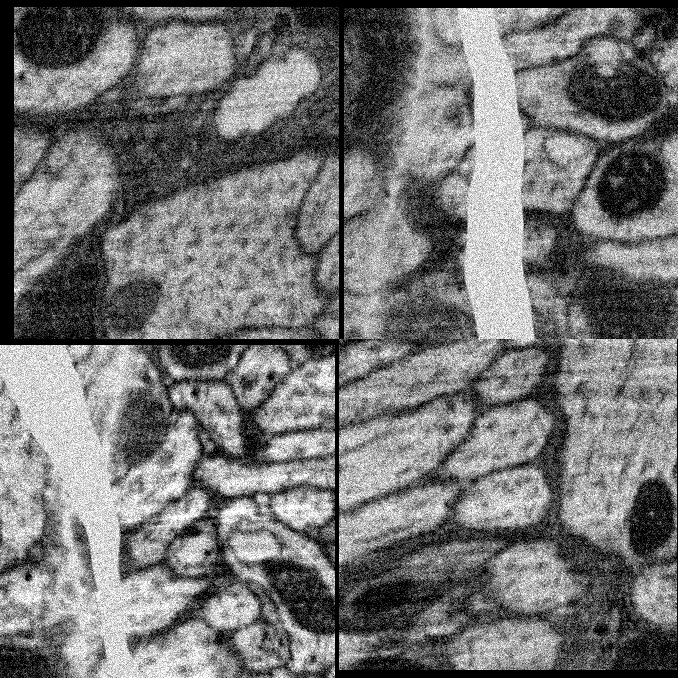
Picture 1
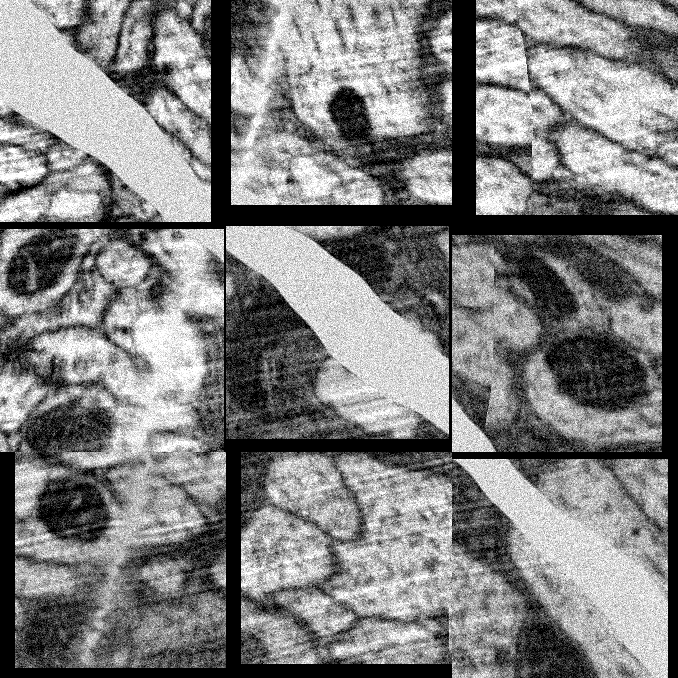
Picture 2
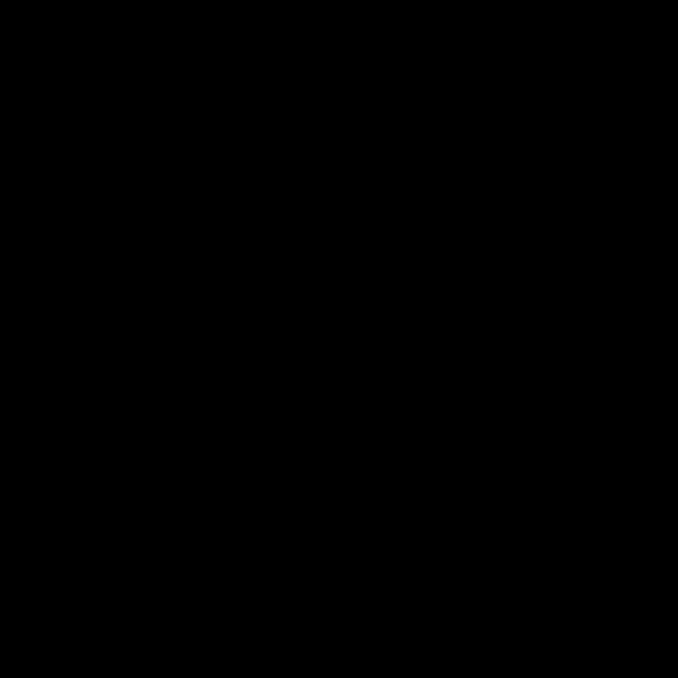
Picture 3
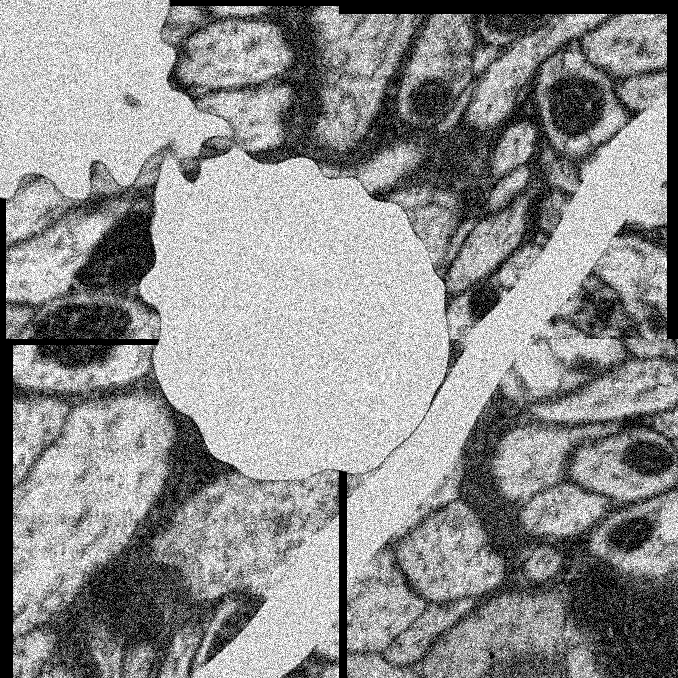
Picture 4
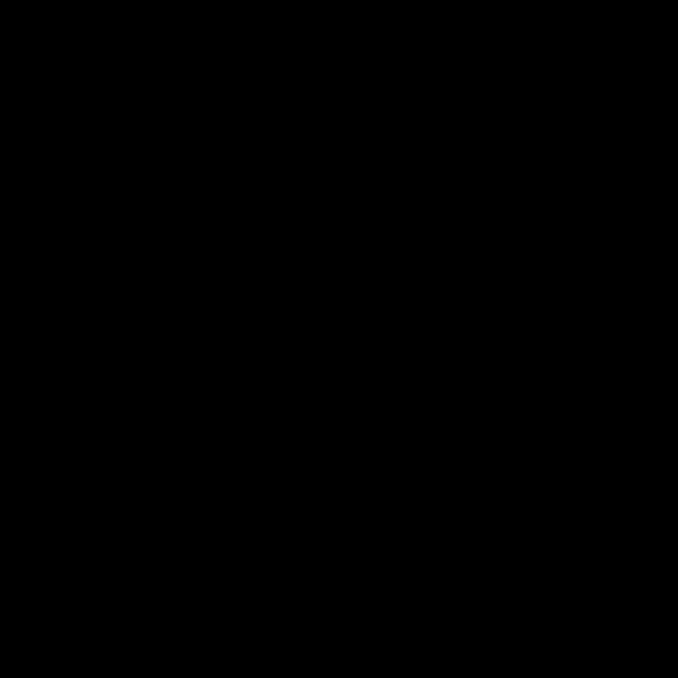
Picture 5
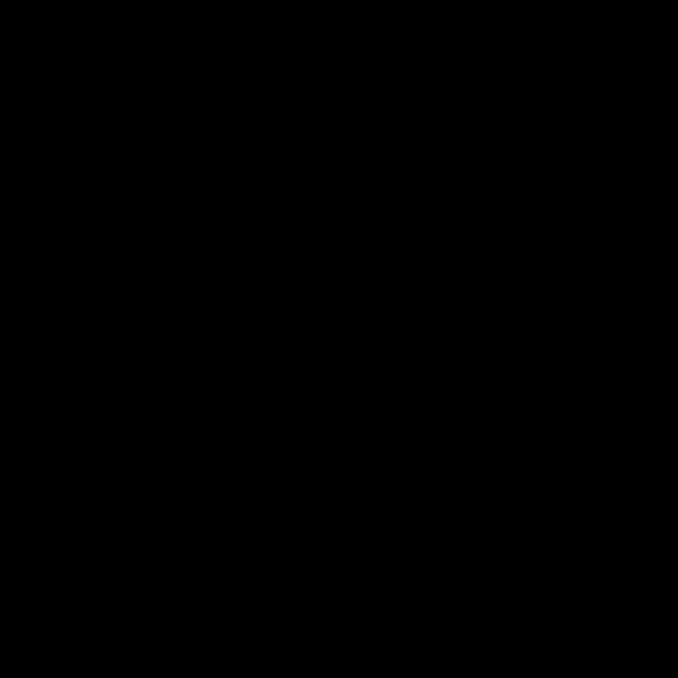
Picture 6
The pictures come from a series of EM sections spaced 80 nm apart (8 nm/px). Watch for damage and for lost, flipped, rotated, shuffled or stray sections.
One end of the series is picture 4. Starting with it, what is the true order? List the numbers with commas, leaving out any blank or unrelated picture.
4, 2, 1

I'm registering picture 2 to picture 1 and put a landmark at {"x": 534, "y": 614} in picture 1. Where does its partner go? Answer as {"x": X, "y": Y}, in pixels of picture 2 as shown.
{"x": 470, "y": 245}

